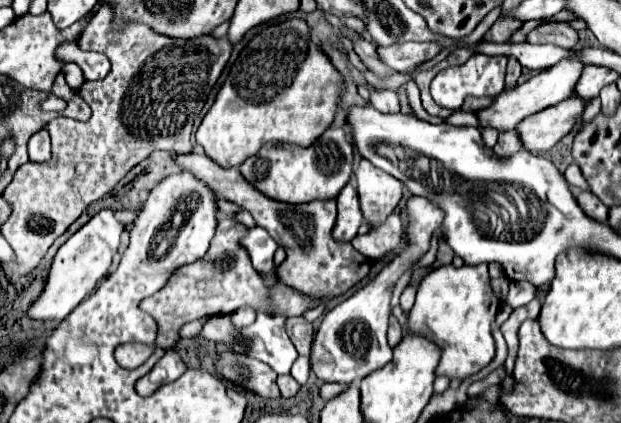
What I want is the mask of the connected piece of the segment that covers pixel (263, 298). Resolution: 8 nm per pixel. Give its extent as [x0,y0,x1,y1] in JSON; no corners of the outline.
[141,218,317,350]

